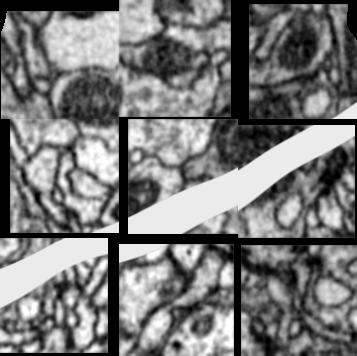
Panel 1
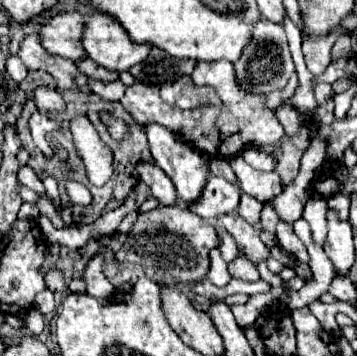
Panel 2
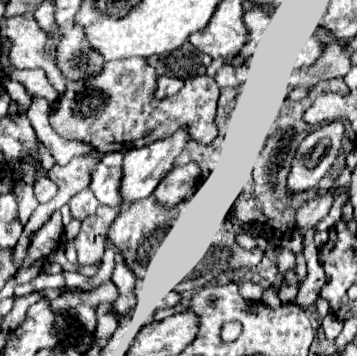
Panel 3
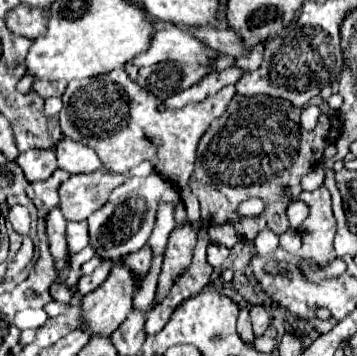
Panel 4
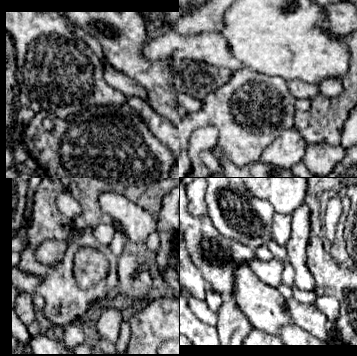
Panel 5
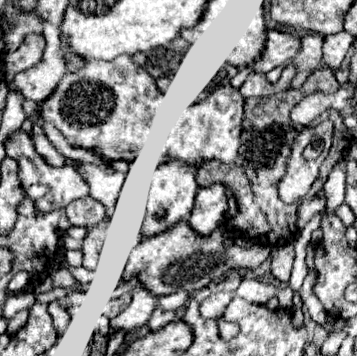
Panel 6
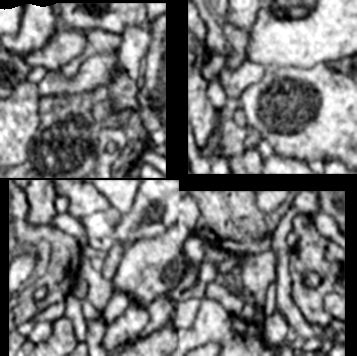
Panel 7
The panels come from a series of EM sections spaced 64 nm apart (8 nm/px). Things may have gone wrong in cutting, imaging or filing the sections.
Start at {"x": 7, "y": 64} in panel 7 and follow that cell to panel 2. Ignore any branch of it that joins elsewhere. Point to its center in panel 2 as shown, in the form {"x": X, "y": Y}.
{"x": 158, "y": 69}

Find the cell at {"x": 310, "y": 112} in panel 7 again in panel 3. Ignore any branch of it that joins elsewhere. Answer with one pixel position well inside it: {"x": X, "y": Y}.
{"x": 116, "y": 111}

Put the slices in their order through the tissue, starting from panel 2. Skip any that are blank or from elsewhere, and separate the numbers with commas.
2, 3, 6, 7, 1, 4, 5

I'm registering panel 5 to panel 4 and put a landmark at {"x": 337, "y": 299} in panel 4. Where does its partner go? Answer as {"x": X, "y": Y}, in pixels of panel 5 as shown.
{"x": 30, "y": 296}

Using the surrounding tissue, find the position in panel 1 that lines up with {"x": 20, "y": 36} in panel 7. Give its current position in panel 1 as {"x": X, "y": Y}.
{"x": 199, "y": 20}

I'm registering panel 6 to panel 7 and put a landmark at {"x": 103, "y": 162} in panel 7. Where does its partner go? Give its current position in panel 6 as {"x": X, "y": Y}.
{"x": 306, "y": 164}

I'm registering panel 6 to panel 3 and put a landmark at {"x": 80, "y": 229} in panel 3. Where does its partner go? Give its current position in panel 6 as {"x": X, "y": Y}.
{"x": 85, "y": 231}

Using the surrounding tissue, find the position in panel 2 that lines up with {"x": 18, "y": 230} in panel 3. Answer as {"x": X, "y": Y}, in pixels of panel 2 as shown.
{"x": 323, "y": 237}

